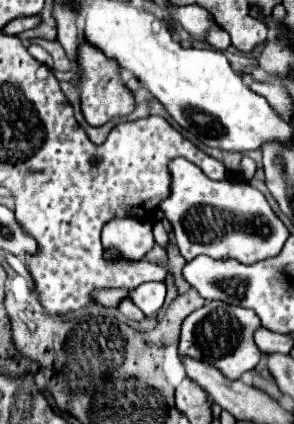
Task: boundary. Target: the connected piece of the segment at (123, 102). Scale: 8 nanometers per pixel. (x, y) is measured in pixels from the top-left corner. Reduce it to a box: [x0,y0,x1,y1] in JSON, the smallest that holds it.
[76,40,134,126]

